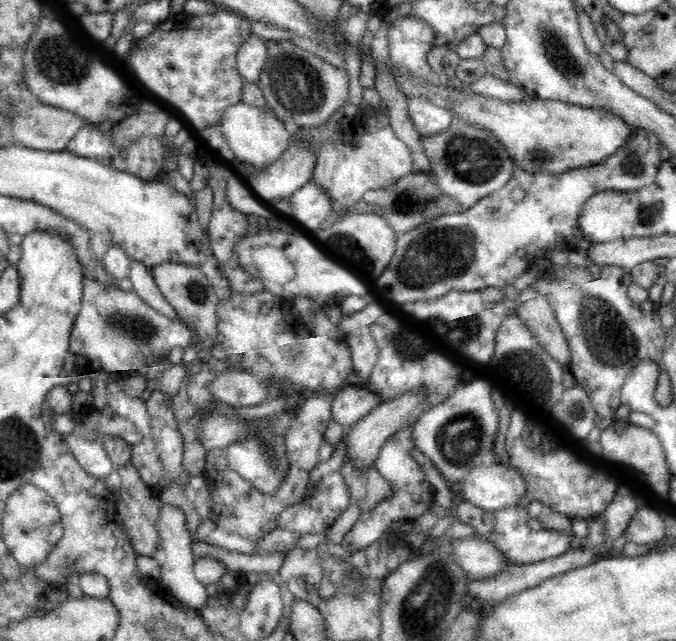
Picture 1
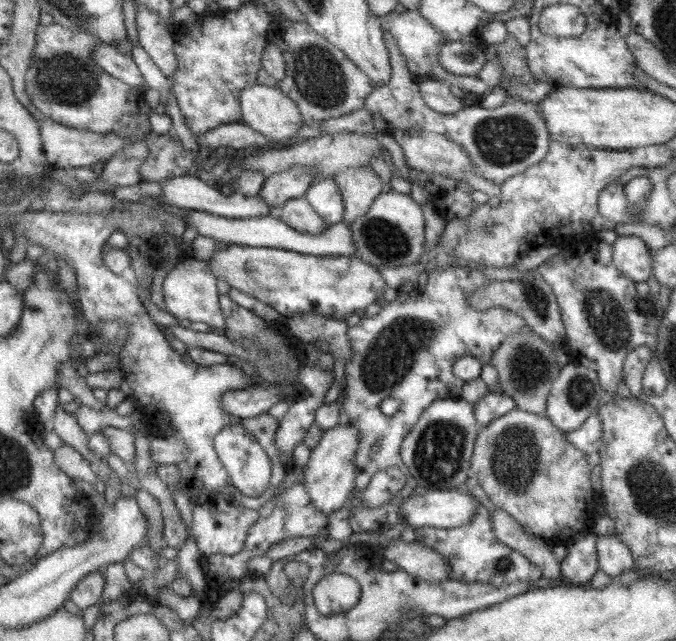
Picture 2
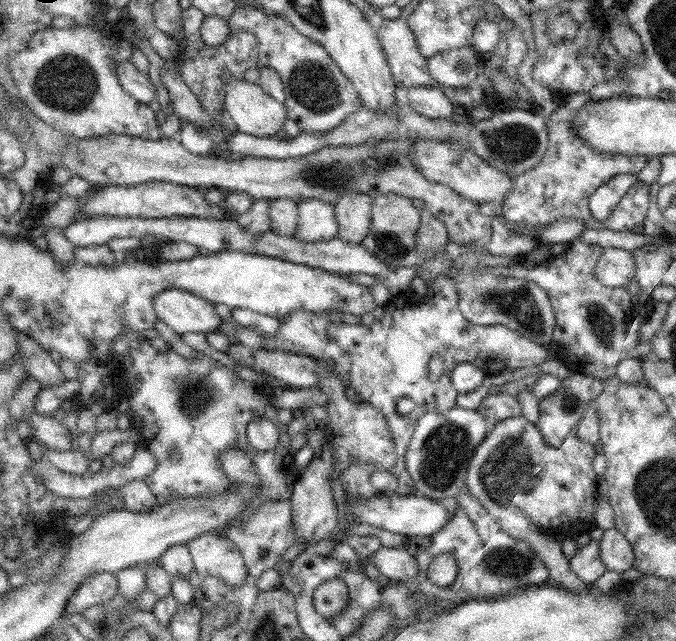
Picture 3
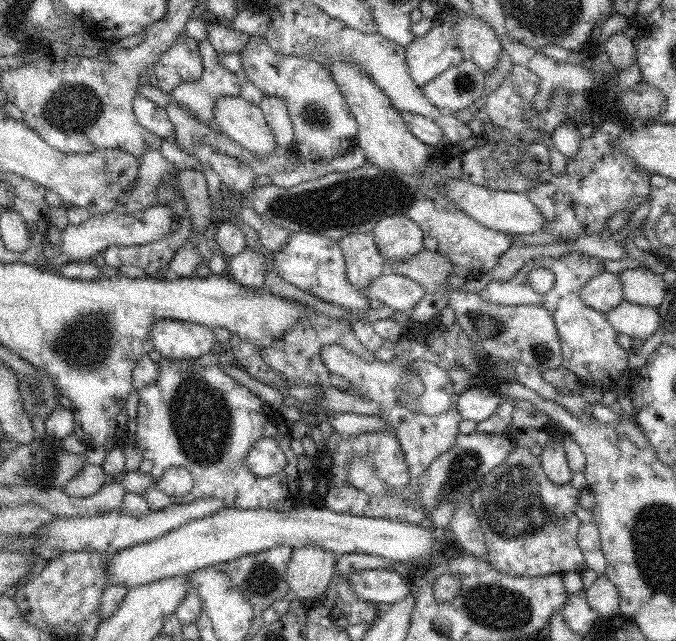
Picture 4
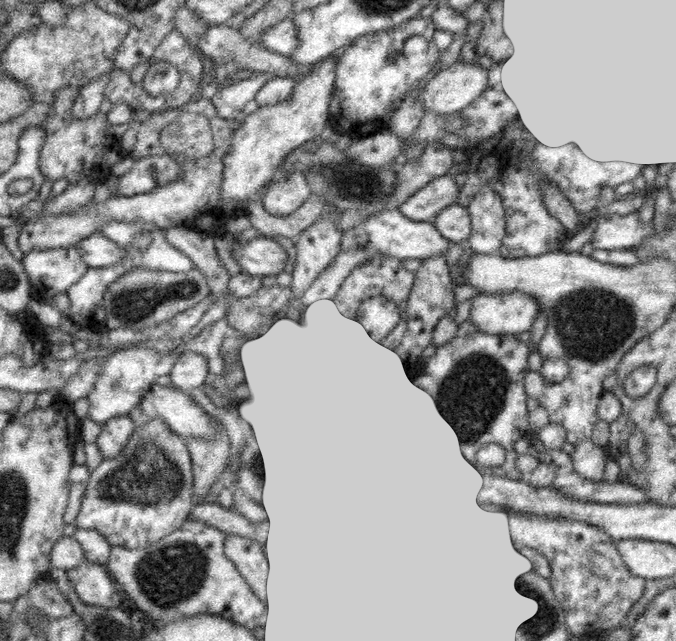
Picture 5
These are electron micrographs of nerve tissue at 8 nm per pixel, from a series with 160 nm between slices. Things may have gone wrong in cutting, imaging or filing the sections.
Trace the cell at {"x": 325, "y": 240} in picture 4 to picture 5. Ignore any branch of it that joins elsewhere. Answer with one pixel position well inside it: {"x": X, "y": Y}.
{"x": 390, "y": 234}

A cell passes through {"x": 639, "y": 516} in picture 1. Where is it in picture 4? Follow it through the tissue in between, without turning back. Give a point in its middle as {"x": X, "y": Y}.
{"x": 602, "y": 596}

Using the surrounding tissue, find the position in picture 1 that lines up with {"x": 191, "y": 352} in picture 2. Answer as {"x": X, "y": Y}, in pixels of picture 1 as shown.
{"x": 185, "y": 344}

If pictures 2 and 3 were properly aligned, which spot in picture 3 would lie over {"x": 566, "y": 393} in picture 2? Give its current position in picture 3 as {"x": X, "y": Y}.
{"x": 560, "y": 401}

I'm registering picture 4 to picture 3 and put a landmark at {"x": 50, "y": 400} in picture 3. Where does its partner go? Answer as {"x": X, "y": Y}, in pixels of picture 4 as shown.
{"x": 52, "y": 427}

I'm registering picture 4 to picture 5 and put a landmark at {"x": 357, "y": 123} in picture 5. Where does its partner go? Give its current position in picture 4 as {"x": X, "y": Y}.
{"x": 330, "y": 152}

